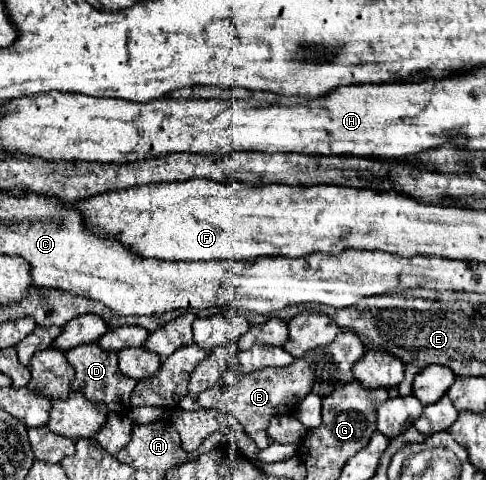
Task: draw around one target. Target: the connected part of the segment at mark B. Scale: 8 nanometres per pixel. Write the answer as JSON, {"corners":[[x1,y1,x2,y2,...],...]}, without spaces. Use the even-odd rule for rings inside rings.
{"corners":[[343,331,327,347,307,351,301,359,295,359,289,367,269,367,245,375,227,371,221,377,221,383,217,383,217,387,211,387,209,391,203,391,199,395,189,393,185,399,181,399,179,407,185,411,197,411,203,407,203,409,217,409,223,413,231,413,239,419,239,423,245,427,245,431,251,435,257,447,265,449,271,443,271,439,267,437,267,427,275,415,293,413,299,401,309,393,325,397,331,395,335,387,353,381,351,367,363,353,365,345,361,343,361,339,353,331]]}

